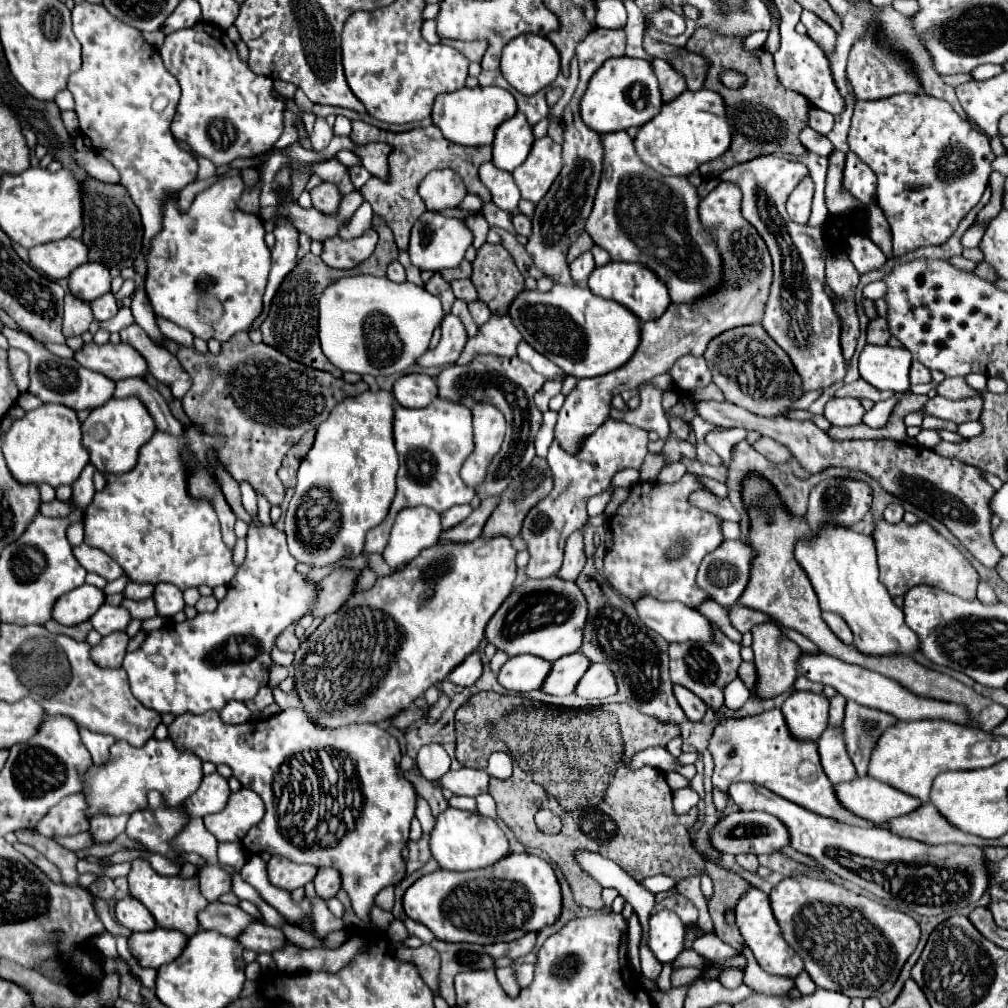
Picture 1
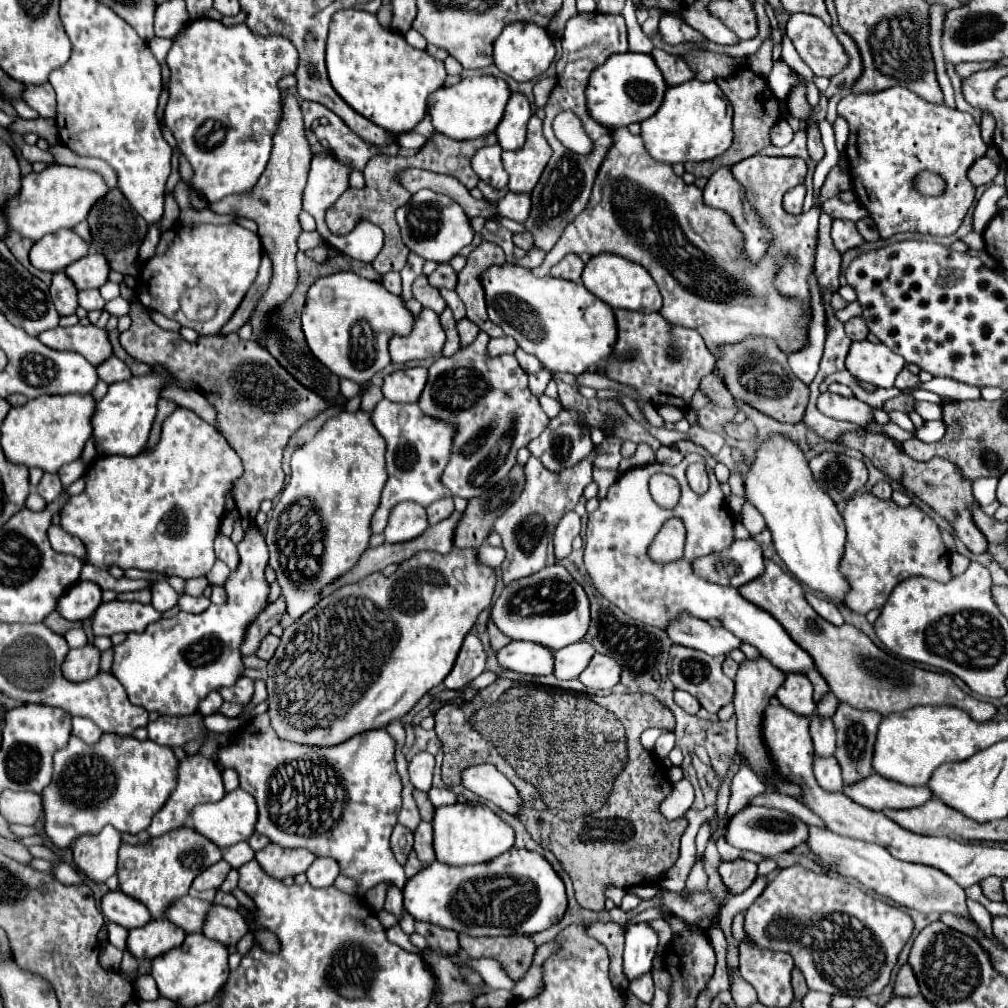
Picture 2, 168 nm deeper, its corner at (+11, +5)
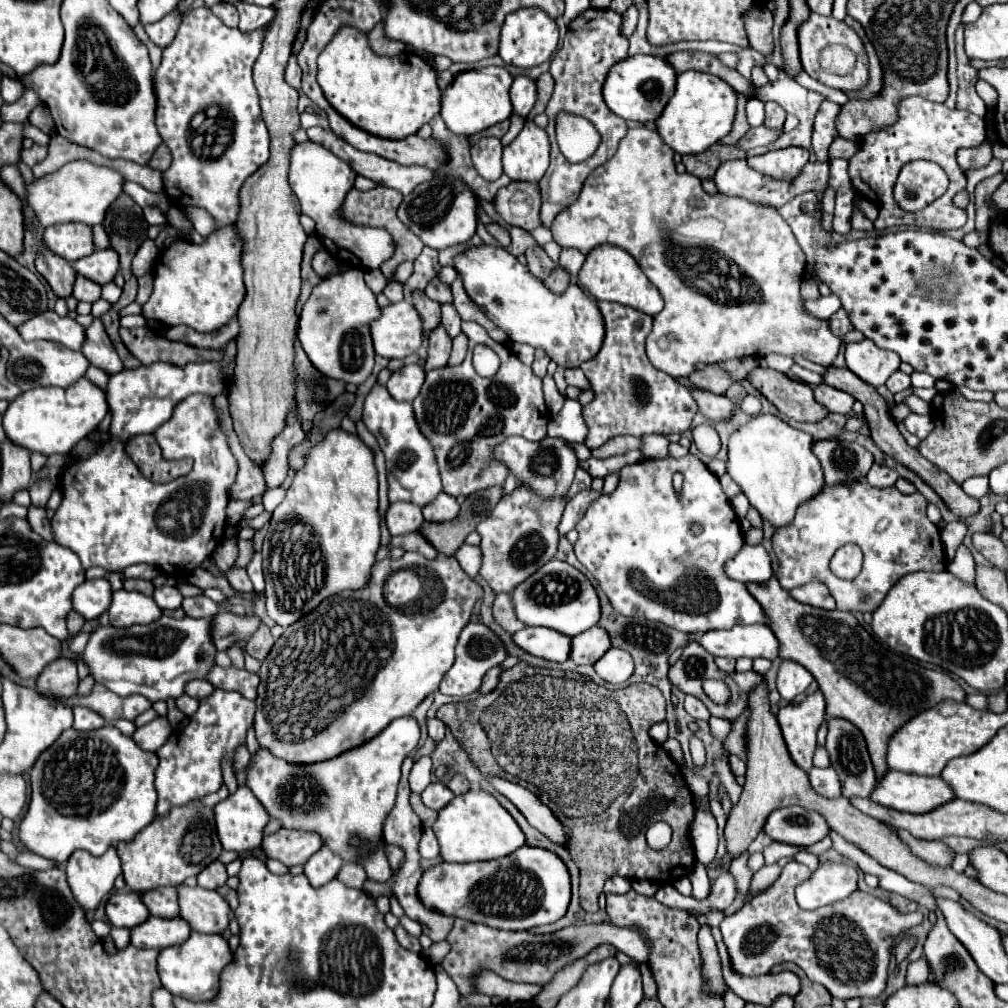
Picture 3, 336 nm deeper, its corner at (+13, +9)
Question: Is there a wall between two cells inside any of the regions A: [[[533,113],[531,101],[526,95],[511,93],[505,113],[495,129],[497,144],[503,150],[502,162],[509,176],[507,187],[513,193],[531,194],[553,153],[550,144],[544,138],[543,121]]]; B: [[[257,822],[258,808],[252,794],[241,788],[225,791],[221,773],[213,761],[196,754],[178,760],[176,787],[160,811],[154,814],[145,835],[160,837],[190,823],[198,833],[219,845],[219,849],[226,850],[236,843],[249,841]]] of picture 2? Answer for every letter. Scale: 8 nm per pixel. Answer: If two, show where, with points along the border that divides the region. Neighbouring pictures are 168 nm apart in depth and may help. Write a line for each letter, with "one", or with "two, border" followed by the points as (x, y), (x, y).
A: two, border (533, 114), (528, 120), (523, 144), (515, 150), (503, 150)
B: two, border (226, 791), (219, 800), (198, 804), (190, 813), (190, 822)

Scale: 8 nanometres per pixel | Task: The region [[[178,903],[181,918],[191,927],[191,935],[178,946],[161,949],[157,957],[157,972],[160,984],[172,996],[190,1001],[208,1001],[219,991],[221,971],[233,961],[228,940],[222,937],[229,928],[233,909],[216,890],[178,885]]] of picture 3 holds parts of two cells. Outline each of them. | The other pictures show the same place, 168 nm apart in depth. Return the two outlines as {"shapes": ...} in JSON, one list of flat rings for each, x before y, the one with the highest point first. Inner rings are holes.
{"shapes":[[[184,884,178,885,178,903,181,918,185,919,191,931,206,934,221,934,229,928,233,909,227,904,226,899,218,894,216,890,204,889,199,886,193,888]],[[191,931,186,942,161,949,157,957,157,972,160,984,172,996,190,1001,208,1001,219,991,221,971,233,961,228,940,222,934,206,934]]]}

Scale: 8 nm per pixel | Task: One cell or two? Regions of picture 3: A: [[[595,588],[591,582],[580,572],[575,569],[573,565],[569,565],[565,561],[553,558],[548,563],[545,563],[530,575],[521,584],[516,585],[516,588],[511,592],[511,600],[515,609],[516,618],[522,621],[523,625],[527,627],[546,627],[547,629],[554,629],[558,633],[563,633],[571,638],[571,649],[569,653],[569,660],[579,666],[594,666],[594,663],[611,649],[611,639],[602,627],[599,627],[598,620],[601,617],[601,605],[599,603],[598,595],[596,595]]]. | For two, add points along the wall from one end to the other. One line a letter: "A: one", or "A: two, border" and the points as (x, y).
A: two, border (597, 624), (583, 631), (570, 637)

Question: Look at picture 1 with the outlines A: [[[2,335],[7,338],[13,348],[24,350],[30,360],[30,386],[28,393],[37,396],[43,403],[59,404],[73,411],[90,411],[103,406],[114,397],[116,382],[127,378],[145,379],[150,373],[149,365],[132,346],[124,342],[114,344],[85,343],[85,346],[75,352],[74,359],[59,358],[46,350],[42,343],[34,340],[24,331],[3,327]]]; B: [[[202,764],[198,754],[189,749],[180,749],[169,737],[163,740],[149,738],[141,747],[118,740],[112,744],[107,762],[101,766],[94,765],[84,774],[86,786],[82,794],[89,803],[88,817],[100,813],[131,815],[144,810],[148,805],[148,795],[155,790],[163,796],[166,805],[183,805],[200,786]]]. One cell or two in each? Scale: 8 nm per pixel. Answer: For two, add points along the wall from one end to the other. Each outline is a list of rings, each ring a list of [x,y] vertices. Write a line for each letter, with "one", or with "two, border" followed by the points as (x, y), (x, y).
A: two, border (74, 358), (80, 365), (105, 374), (115, 383)
B: one

